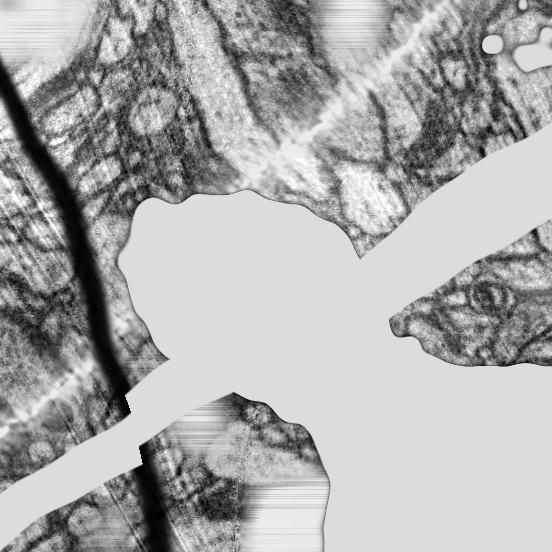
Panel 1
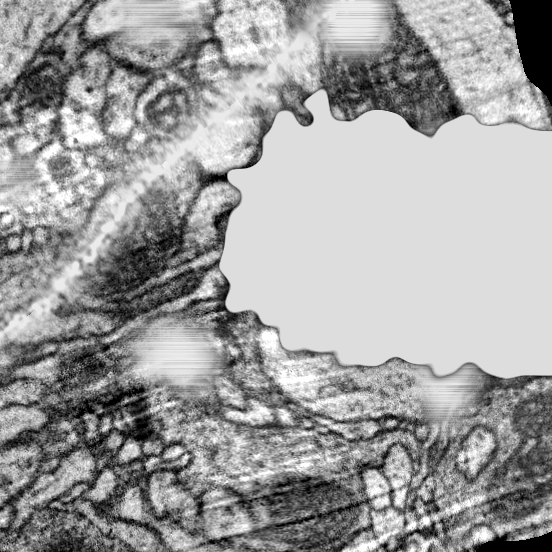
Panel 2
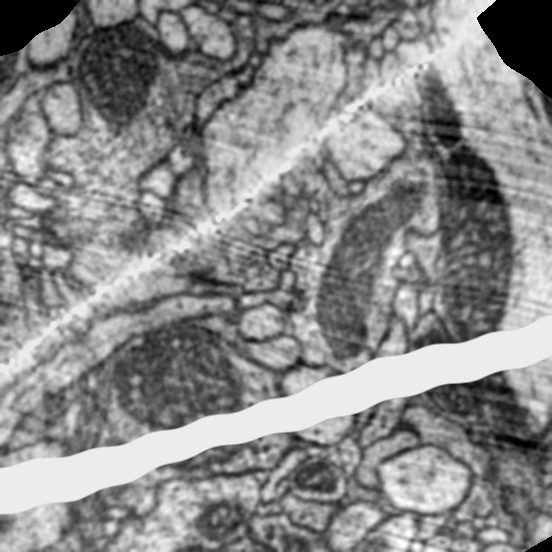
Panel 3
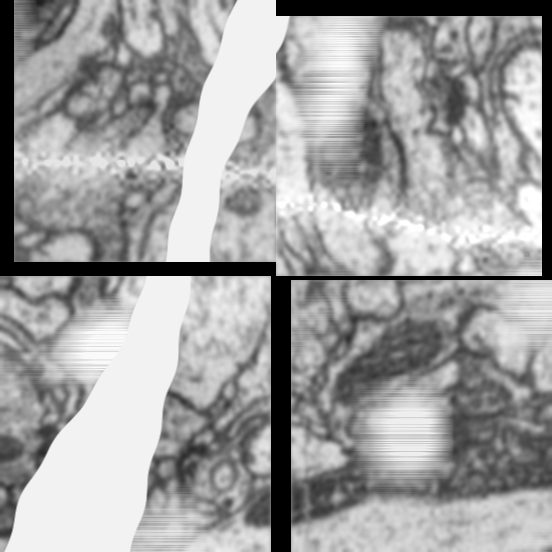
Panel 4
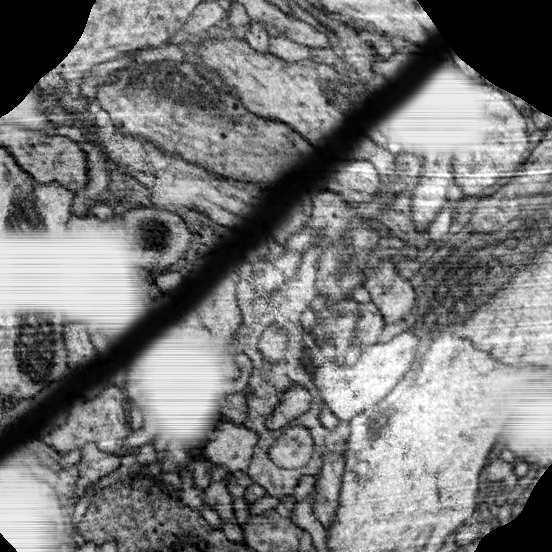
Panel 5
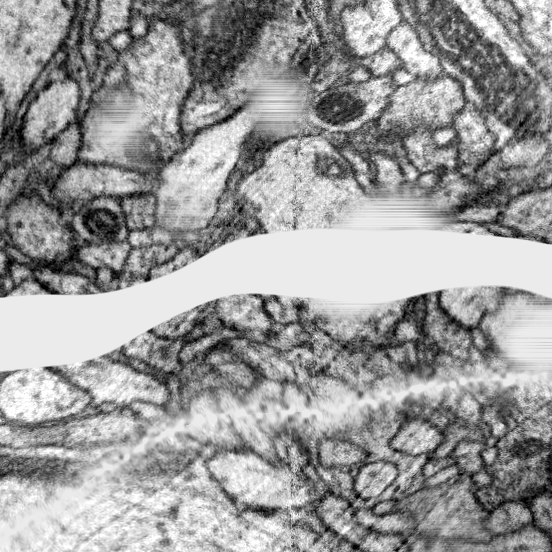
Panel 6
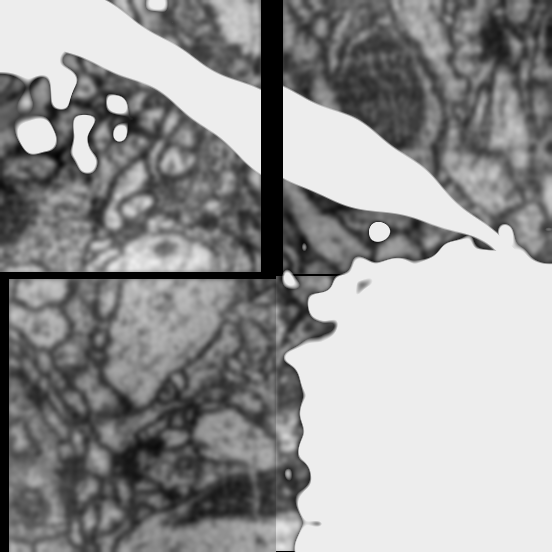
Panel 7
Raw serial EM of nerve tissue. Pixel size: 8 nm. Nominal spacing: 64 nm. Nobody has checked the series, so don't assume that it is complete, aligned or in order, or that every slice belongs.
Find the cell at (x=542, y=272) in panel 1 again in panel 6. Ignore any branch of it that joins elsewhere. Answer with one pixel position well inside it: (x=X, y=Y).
(x=80, y=183)

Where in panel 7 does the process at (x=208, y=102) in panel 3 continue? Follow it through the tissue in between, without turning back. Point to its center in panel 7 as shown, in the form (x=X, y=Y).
(x=109, y=292)

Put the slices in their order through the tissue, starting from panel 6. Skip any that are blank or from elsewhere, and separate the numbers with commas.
6, 5, 1, 4, 7, 2, 3

